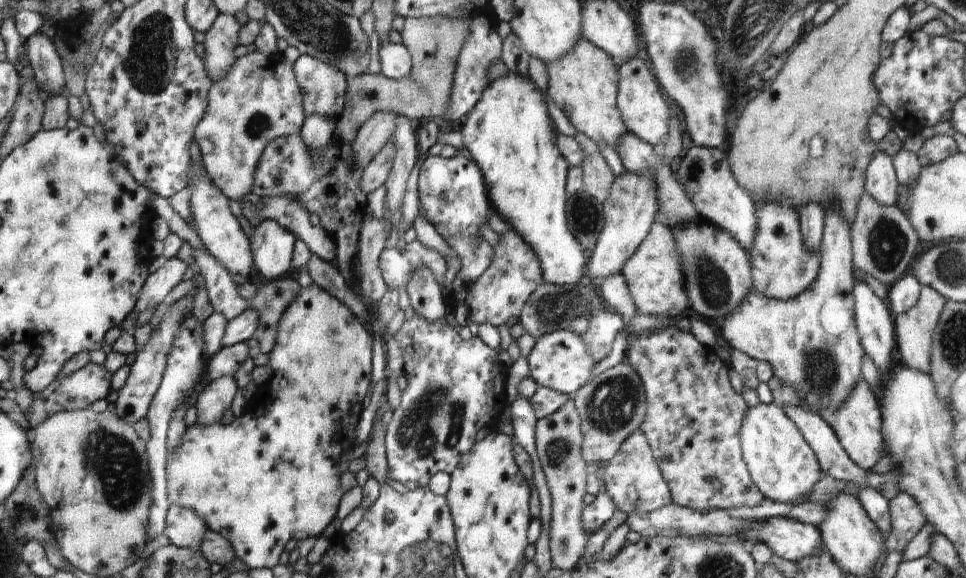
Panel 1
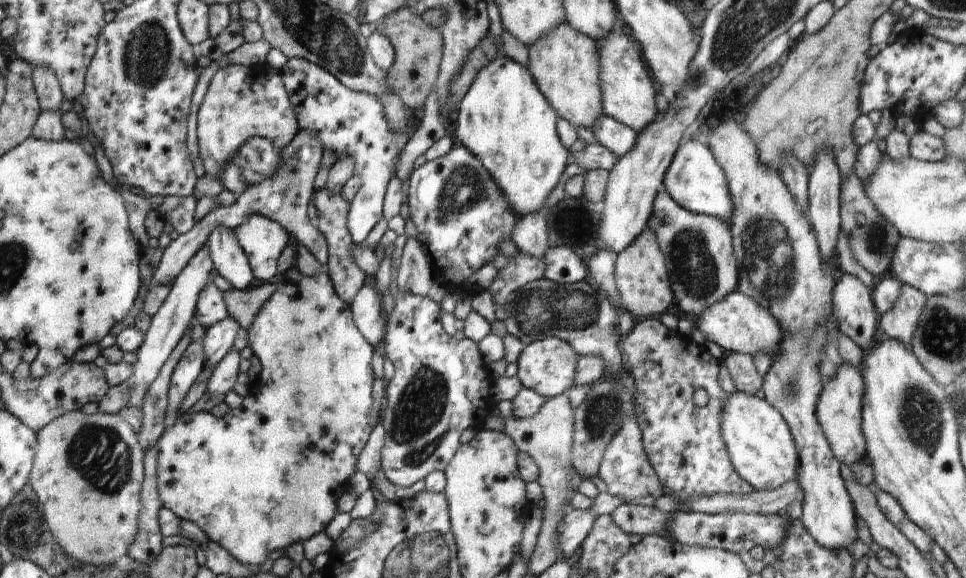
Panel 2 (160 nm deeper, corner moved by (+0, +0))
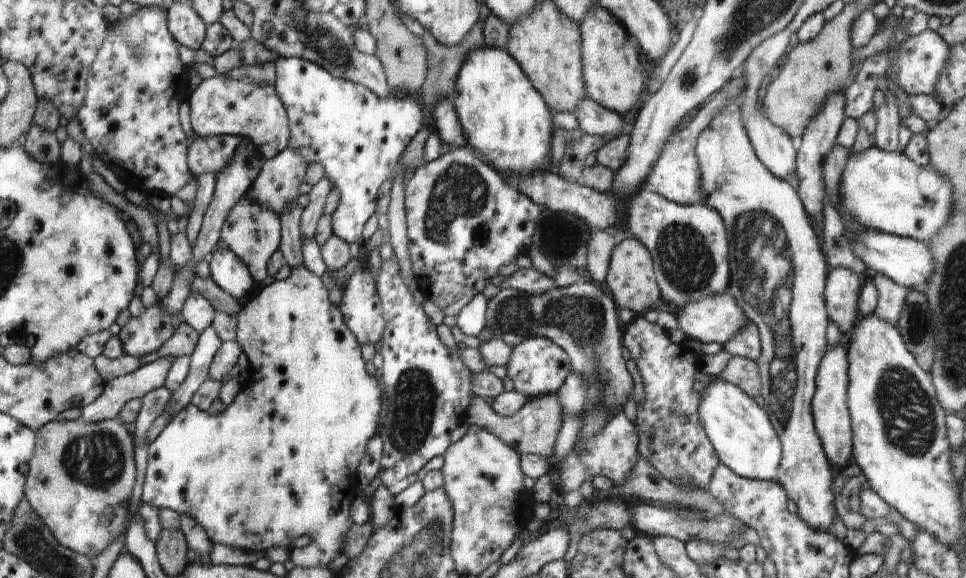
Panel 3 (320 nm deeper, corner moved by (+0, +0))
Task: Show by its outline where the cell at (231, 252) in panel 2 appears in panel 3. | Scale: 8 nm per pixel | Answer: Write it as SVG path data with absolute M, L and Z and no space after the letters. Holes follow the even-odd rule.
M222 245L212 254L209 269L211 279L239 302L244 301L244 296L254 284L253 276L248 272L249 267Z

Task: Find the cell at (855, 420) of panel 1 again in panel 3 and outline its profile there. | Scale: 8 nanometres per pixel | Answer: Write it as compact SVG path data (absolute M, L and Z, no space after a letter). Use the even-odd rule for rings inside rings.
M844 341L829 346L818 365L816 390L811 402L814 426L819 436L822 450L829 463L835 467L846 467L852 463L852 425L846 402L848 386L847 348Z

